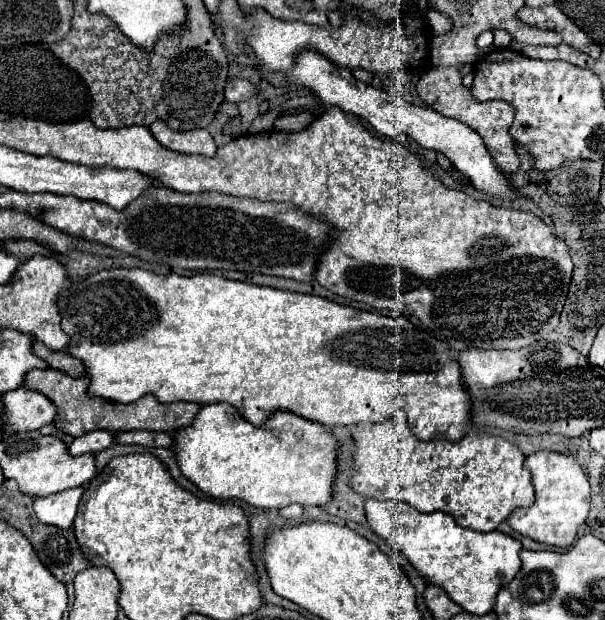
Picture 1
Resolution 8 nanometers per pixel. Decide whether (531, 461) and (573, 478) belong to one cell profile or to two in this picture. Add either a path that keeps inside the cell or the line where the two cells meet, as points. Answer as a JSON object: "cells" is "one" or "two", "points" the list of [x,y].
{"cells":"one","points":[[551,475]]}

